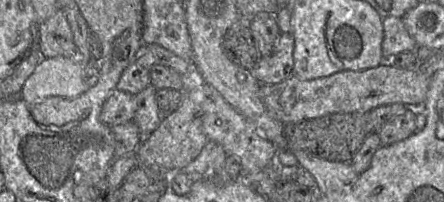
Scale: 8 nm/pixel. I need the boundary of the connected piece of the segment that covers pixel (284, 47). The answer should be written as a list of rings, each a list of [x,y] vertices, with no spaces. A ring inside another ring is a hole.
[[[281,32],[271,55],[261,57],[251,70],[253,76],[260,84],[276,84],[293,76],[293,51],[293,34]]]

